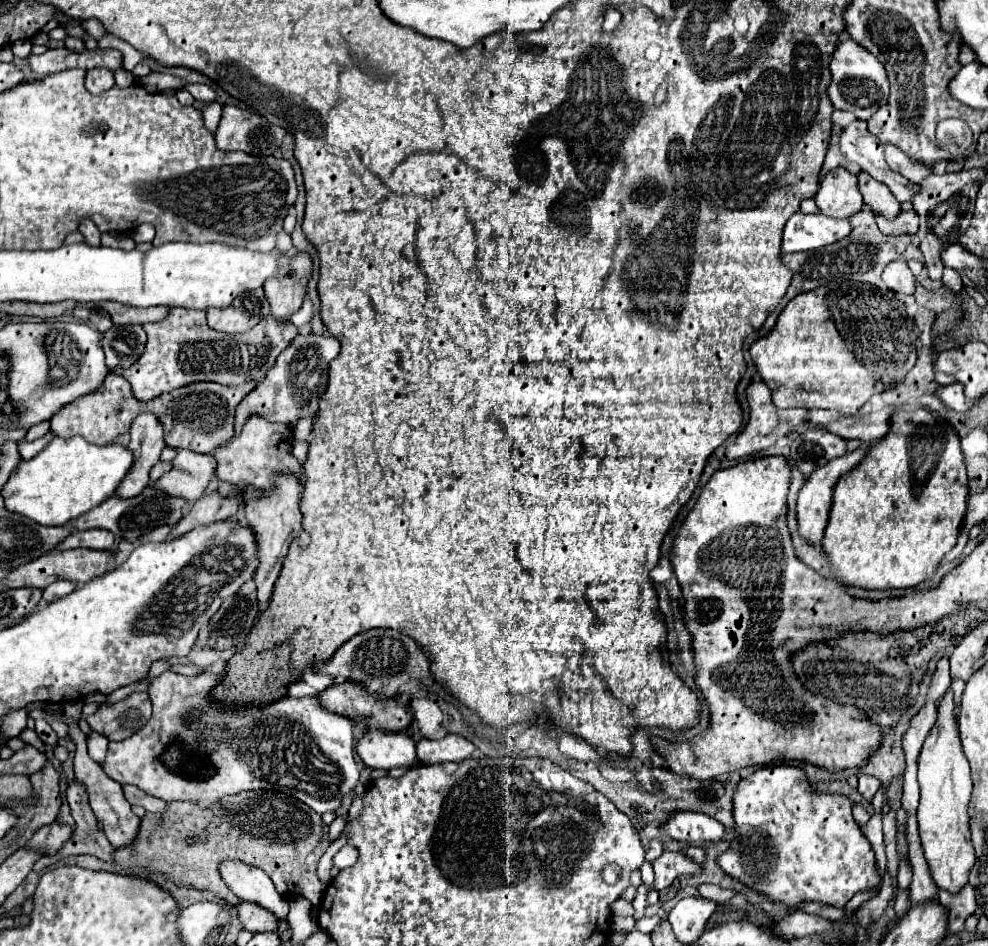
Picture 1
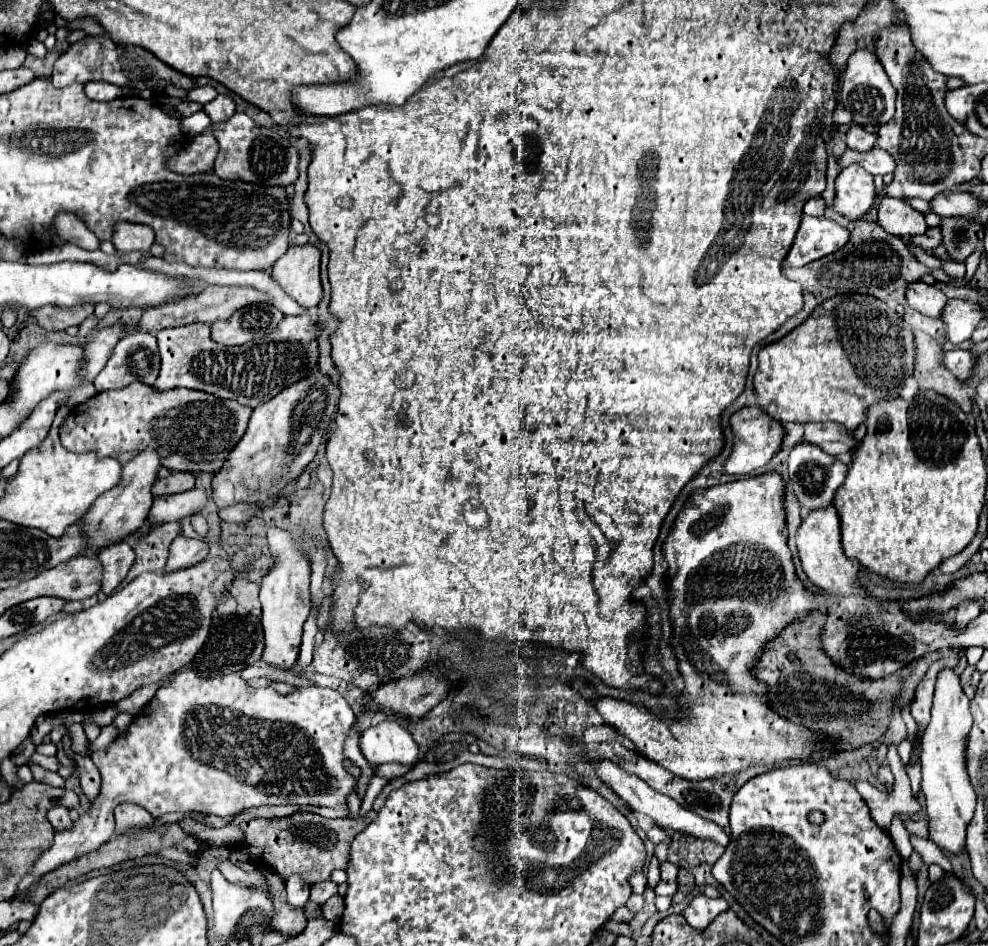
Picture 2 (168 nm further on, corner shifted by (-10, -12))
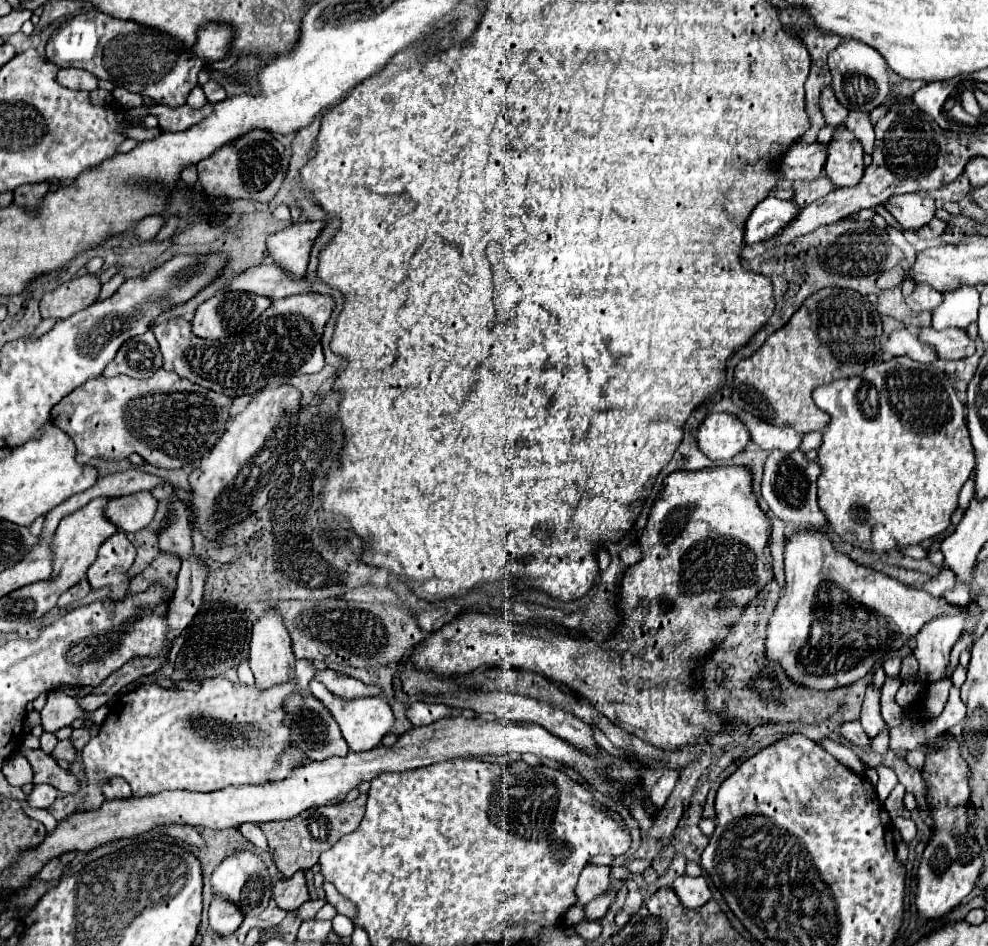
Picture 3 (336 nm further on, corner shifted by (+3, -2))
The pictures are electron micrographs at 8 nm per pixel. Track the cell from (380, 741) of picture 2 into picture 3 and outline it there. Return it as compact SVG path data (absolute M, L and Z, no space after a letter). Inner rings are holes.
M312 679L310 681L310 691L314 697L318 697L334 715L334 719L338 721L342 735L350 747L350 751L370 751L374 749L374 745L380 745L382 737L392 729L394 725L394 715L392 709L388 705L388 701L384 697L360 697L360 699L342 699L334 693L330 693L320 681Z

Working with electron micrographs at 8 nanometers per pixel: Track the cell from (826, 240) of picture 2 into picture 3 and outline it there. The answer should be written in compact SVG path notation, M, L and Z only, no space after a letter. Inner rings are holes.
M776 197L762 199L746 219L744 241L762 243L762 239L770 239L770 235L774 235L774 231L778 231L778 227L794 215L794 211L798 211L798 207L792 201L782 201Z

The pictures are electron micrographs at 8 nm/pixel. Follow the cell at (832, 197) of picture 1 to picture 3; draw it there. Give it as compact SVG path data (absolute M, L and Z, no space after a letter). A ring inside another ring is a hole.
M834 127L832 141L828 145L828 159L824 171L838 187L850 187L862 179L864 161L862 161L862 145L854 137L854 133L846 127Z

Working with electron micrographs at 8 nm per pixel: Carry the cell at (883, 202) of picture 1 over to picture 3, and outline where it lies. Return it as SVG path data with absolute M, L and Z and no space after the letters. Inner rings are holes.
M896 195L886 201L886 209L898 221L904 231L918 231L922 225L930 223L936 213L936 201L928 195Z

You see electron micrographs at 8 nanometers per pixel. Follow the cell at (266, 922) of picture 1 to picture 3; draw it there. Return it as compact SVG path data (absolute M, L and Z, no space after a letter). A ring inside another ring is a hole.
M298 871L288 881L278 881L272 889L274 901L284 911L296 911L302 903L310 899L310 891L306 885L306 877L302 871Z

